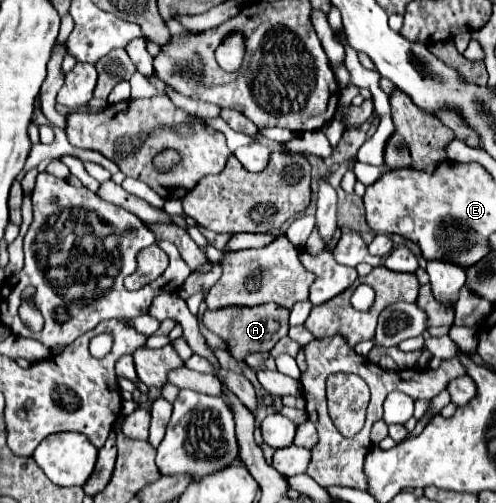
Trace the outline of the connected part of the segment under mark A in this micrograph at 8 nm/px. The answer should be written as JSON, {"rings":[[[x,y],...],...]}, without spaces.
{"rings":[[[259,304],[253,308],[221,308],[221,310],[205,310],[203,324],[217,336],[221,336],[227,344],[229,354],[243,362],[247,354],[253,352],[271,352],[275,342],[283,338],[289,330],[289,310],[279,304]]]}

